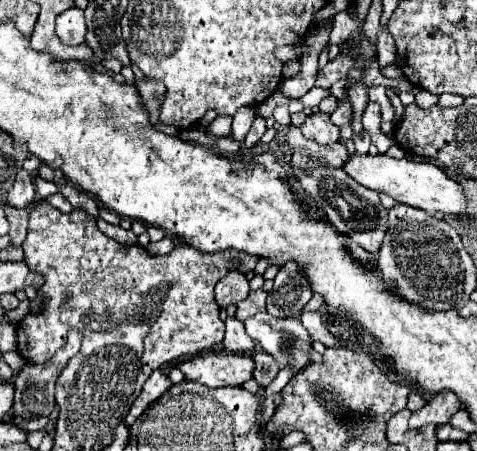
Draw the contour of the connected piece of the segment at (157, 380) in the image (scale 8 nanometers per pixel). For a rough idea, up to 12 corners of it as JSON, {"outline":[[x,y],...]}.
{"outline":[[161,370],[147,378],[125,424],[131,424],[171,388]]}

